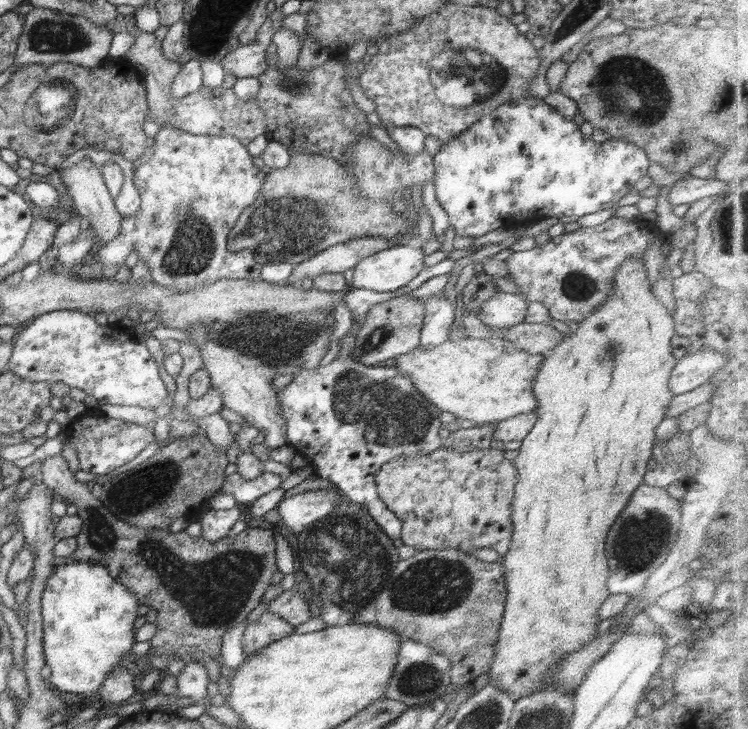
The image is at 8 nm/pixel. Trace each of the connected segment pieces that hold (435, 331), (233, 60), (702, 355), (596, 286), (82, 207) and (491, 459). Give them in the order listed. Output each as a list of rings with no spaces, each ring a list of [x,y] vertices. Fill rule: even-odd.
[[[444,292],[438,297],[426,298],[424,306],[426,306],[426,314],[421,330],[420,346],[439,346],[449,340],[456,306],[448,300]]]
[[[276,7],[258,29],[258,35],[252,43],[241,45],[222,57],[220,62],[224,69],[235,75],[237,79],[260,77],[269,66],[266,46],[272,44],[273,33],[284,17],[281,7]]]
[[[708,348],[688,353],[672,369],[669,378],[670,390],[680,395],[706,384],[714,377],[718,369],[724,367],[727,357],[723,353],[714,353]]]
[[[612,217],[599,225],[551,237],[542,246],[536,244],[523,251],[514,251],[505,262],[512,276],[510,279],[517,284],[526,301],[542,302],[556,320],[578,322],[598,309],[612,293],[614,273],[626,259],[642,258],[651,244],[666,240],[669,237],[649,217],[636,222]]]
[[[84,157],[70,168],[61,169],[59,172],[60,180],[64,182],[67,189],[68,197],[72,198],[72,202],[76,205],[76,212],[79,216],[88,218],[95,233],[98,234],[96,242],[107,243],[118,236],[120,221],[123,217],[115,208],[115,200],[110,195],[108,185],[104,182],[101,168],[98,168],[89,157]]]
[[[444,446],[432,450],[430,453],[422,453],[422,455],[408,457],[400,455],[394,457],[390,462],[382,465],[376,471],[375,484],[380,498],[385,502],[386,506],[399,518],[402,519],[401,539],[404,545],[413,547],[417,550],[460,550],[468,554],[475,554],[480,548],[492,548],[496,550],[499,556],[504,557],[511,546],[512,537],[512,501],[514,500],[515,486],[518,482],[518,470],[514,466],[512,460],[504,457],[505,451],[496,448],[472,449],[468,452],[458,453]]]

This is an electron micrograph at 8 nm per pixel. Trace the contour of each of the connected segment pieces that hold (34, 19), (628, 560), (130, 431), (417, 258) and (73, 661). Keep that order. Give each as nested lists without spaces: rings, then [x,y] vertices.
[[[34,7],[24,15],[25,26],[18,39],[16,63],[46,64],[47,67],[58,62],[68,62],[86,68],[100,68],[109,58],[109,48],[113,33],[106,25],[96,25],[88,17],[72,15],[48,8]]]
[[[642,483],[632,493],[626,508],[606,536],[605,556],[608,568],[607,588],[610,594],[638,596],[646,578],[662,565],[681,527],[681,501],[668,495],[665,487]]]
[[[89,408],[80,417],[71,419],[63,432],[76,450],[80,470],[93,472],[98,476],[110,474],[115,468],[134,460],[146,446],[150,447],[152,442],[158,442],[153,431],[145,425],[110,418],[100,408]]]
[[[394,245],[362,258],[354,267],[352,287],[390,292],[406,286],[424,268],[421,248]]]
[[[78,561],[57,566],[51,574],[41,599],[43,617],[43,653],[45,662],[52,669],[48,679],[49,686],[55,692],[66,692],[79,698],[90,697],[98,693],[104,680],[120,664],[126,664],[127,651],[139,649],[135,639],[134,622],[139,618],[139,603],[120,582],[117,582],[104,566]]]

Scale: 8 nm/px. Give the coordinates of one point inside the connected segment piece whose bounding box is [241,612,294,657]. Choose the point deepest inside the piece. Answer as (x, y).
(268, 628)

